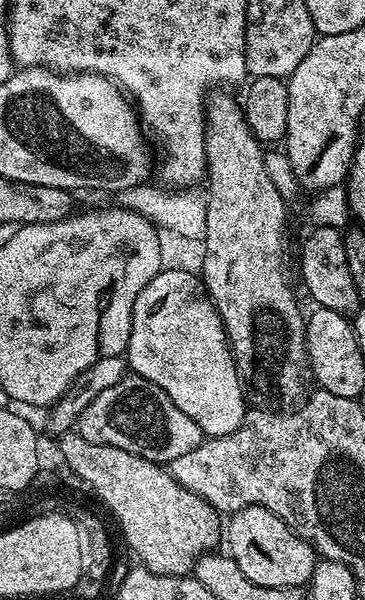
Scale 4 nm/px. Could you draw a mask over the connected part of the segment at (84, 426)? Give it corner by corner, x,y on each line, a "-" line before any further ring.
126,372
119,380
119,384
111,384
111,388
103,388
87,408
77,418
76,433
83,436
83,440
91,440
91,444
103,444
123,448
123,452
131,452
143,456
147,460
158,464
172,464
179,460
179,456
187,456
196,446
200,446
203,435
199,424
187,416
187,412
179,412
173,401
163,393
151,380
132,372

